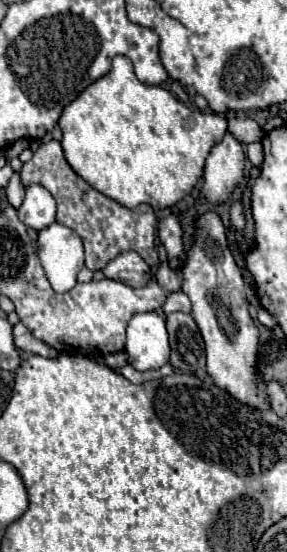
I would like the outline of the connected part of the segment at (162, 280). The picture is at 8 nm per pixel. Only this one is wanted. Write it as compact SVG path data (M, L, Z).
M167 262L159 264L159 267L155 273L155 278L159 282L159 285L167 293L172 293L181 290L182 274L180 270L171 269Z

